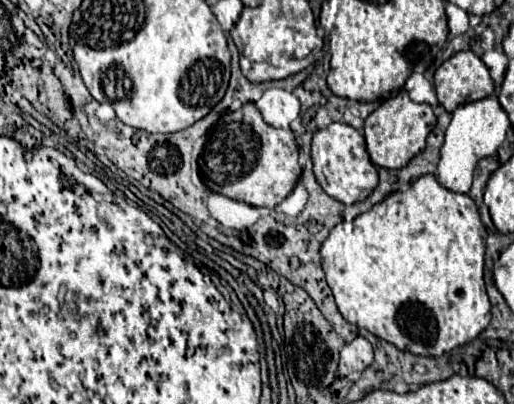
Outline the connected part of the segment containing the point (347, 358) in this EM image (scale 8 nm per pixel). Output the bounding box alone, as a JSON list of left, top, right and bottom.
[339,337,373,375]

